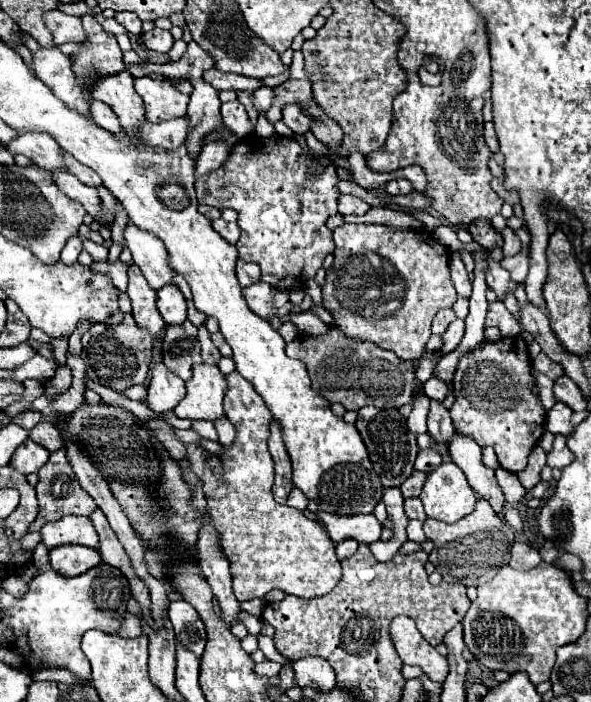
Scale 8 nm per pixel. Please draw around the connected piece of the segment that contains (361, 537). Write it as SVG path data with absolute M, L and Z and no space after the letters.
M318 512L318 516L324 520L326 530L330 538L338 544L348 538L358 542L376 542L380 540L382 524L376 520L374 514L358 514L358 516L336 516L328 512Z

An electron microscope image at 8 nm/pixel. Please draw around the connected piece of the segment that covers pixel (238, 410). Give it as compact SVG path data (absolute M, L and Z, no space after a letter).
M234 370L226 380L228 392L224 398L224 412L236 428L236 438L218 454L222 476L218 478L212 472L208 466L210 452L200 444L186 444L186 462L202 482L208 502L206 514L214 522L220 548L230 562L234 594L240 602L262 598L274 588L300 598L326 596L342 578L334 544L328 534L300 510L274 502L270 492L274 484L274 462L268 452L270 422L274 416L244 376Z

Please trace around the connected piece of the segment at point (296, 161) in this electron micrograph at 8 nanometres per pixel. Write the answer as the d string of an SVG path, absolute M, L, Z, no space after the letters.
M248 134L248 136L240 138L238 144L232 146L228 160L226 160L218 170L214 170L214 172L210 172L210 174L206 174L206 176L200 176L200 178L196 180L196 192L198 192L198 202L200 202L200 204L208 204L208 206L214 206L214 208L232 208L232 210L238 212L238 226L242 228L242 236L240 236L240 240L238 240L238 244L236 244L238 254L240 254L242 260L258 264L260 270L262 270L262 278L260 278L260 280L266 282L266 284L270 284L270 286L276 288L276 290L304 290L304 288L306 288L306 282L308 282L310 278L314 278L314 274L316 274L318 268L322 266L324 258L334 252L332 230L326 226L326 220L328 220L330 216L338 214L338 196L340 196L338 182L340 182L340 178L338 178L338 174L336 174L336 164L332 164L332 162L322 164L320 160L336 158L338 154L336 154L334 150L330 150L330 156L328 156L328 152L326 152L326 154L312 154L312 156L310 156L294 138L278 136L278 134L272 134L270 138L260 138L260 136L256 136L256 134Z

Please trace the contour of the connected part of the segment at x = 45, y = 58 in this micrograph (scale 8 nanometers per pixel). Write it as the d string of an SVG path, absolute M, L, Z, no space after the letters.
M40 46L32 54L32 68L34 68L34 74L42 82L46 82L62 102L66 102L72 110L80 112L82 116L92 118L90 106L88 106L90 102L84 98L82 90L74 80L68 56L64 56L58 48Z

